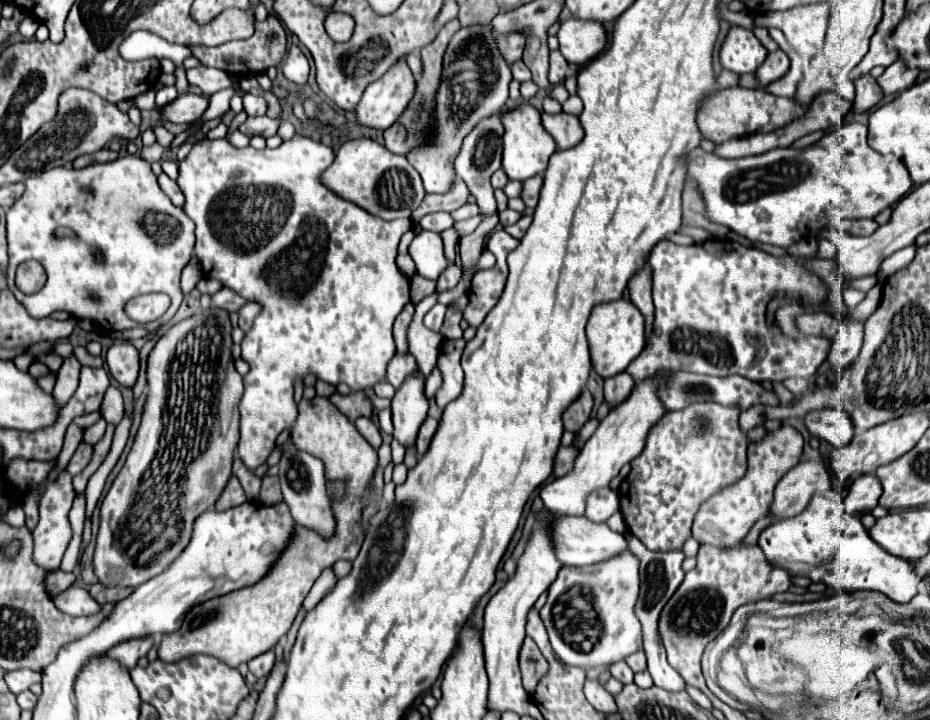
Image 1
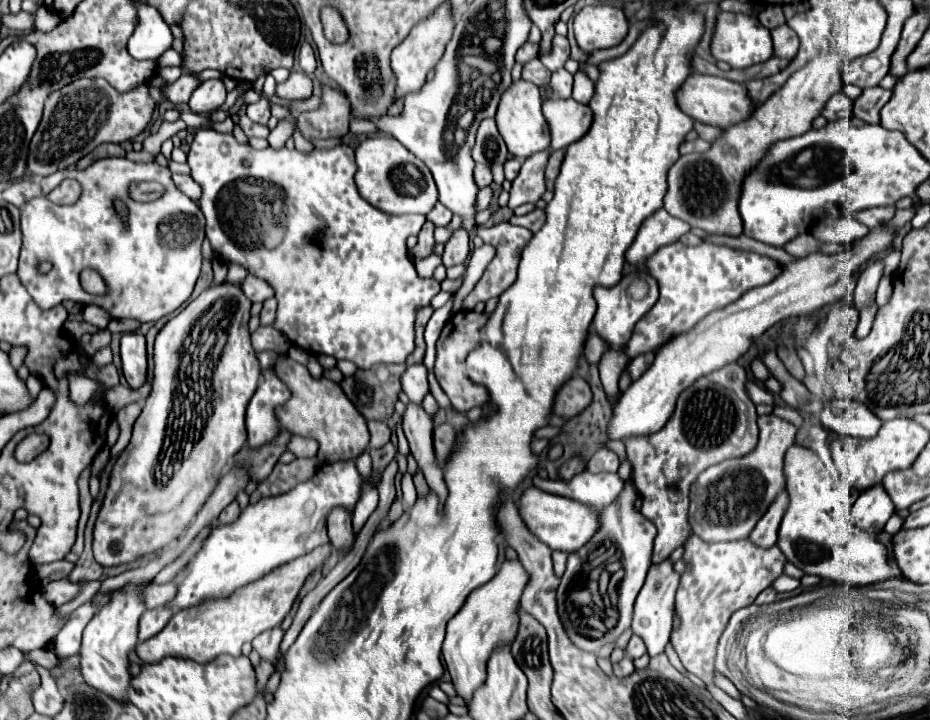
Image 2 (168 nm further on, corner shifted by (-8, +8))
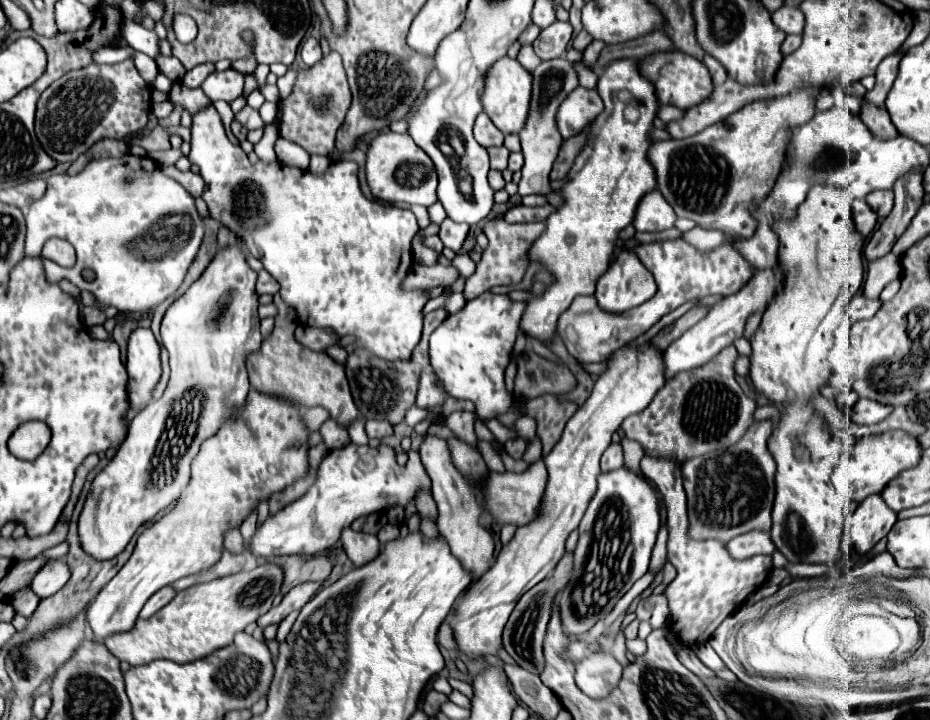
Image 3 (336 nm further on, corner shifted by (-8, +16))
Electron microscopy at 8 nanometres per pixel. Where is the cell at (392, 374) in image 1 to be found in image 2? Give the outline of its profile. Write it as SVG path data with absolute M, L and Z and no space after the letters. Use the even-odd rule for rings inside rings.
M412 364L412 366L408 366L408 370L402 374L402 388L404 388L406 396L414 404L422 404L424 396L430 392L428 372L426 372L424 364Z

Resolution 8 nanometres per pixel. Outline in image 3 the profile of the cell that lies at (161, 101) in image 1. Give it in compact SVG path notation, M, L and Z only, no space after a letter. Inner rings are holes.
M210 62L200 64L200 66L196 66L196 68L192 68L192 70L188 70L184 74L182 86L186 86L186 88L198 88L206 80L206 76L212 74L212 72L214 72L214 64L210 64Z

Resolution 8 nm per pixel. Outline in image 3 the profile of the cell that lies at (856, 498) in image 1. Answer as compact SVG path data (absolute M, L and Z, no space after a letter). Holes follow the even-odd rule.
M882 494L868 496L858 504L850 518L850 534L856 550L868 554L878 540L882 540L896 522L896 512L888 508Z

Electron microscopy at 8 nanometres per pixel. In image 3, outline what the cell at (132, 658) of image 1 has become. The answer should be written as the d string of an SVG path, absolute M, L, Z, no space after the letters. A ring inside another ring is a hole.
M164 586L162 590L158 590L158 592L144 604L144 608L142 608L142 612L140 612L140 618L142 618L142 620L148 620L148 618L154 616L162 606L166 606L174 596L176 596L176 592L174 592L170 586Z

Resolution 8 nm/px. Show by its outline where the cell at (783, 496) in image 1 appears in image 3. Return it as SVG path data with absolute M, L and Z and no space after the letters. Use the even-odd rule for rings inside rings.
M752 530L752 532L746 532L746 534L732 538L726 544L726 548L732 554L732 558L736 558L736 560L748 558L754 554L772 554L776 550L770 534L762 532L762 530Z

